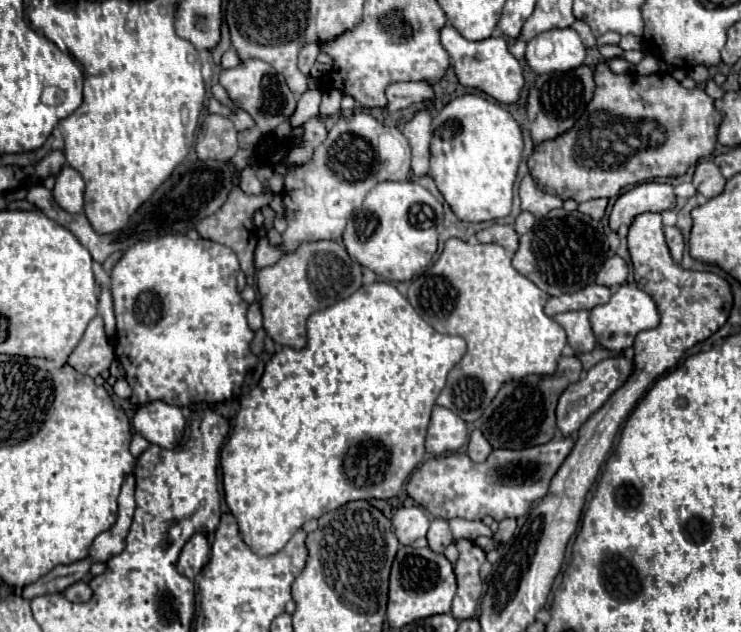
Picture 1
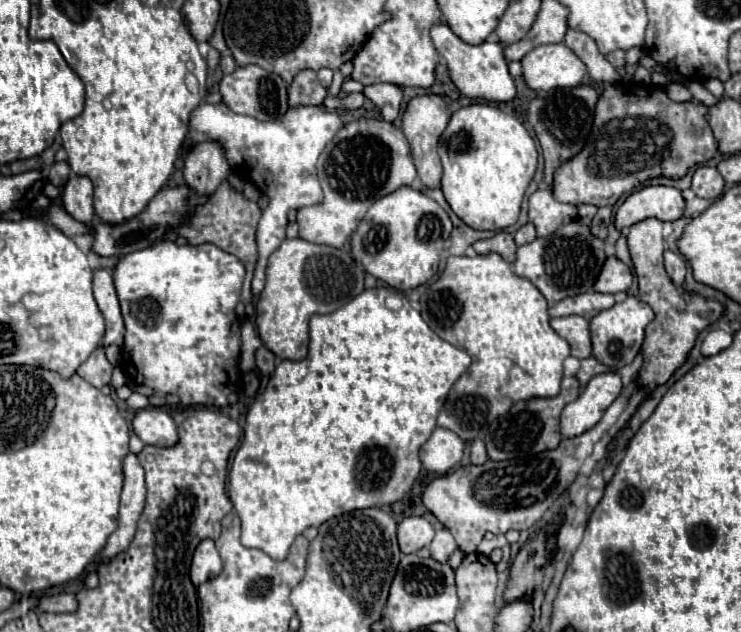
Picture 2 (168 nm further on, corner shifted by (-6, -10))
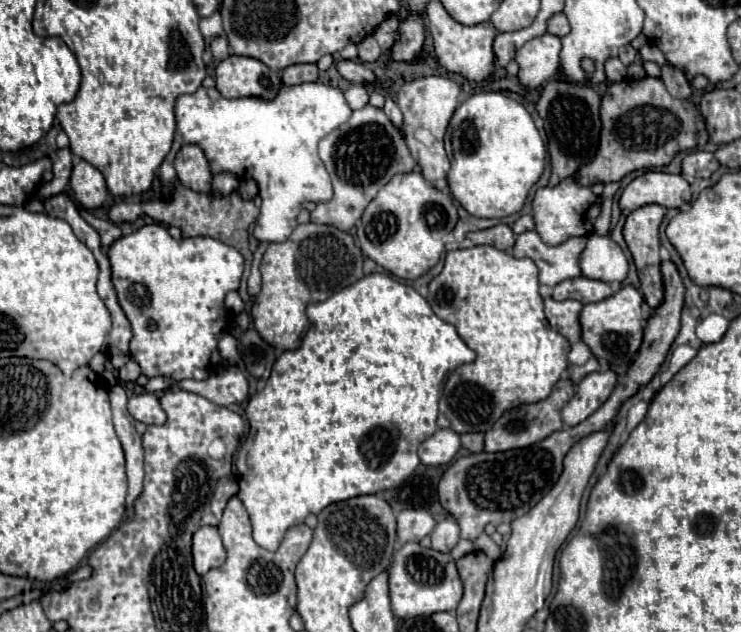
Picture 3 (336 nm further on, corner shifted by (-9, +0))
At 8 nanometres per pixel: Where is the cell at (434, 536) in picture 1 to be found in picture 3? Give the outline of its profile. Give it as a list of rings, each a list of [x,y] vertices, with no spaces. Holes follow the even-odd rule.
[[[443,519],[431,533],[431,547],[441,553],[449,553],[459,541],[459,525],[455,521]]]

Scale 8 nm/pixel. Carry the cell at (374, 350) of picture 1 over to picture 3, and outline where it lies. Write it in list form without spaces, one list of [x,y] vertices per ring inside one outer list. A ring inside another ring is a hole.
[[[371,273],[359,279],[355,285],[349,285],[347,289],[341,289],[339,293],[331,295],[327,301],[311,303],[307,305],[307,317],[309,317],[309,331],[305,333],[301,347],[295,351],[285,351],[279,355],[279,359],[273,365],[271,377],[267,381],[267,387],[253,395],[247,405],[247,419],[249,419],[249,435],[245,443],[241,445],[237,453],[237,473],[239,473],[239,499],[249,511],[251,525],[253,525],[253,539],[257,545],[275,551],[285,535],[285,531],[293,525],[299,525],[305,521],[309,513],[319,513],[327,505],[345,501],[357,495],[369,495],[379,493],[385,489],[399,487],[419,465],[417,447],[431,437],[431,433],[437,431],[437,403],[441,395],[443,381],[463,363],[471,363],[475,359],[475,353],[463,343],[463,339],[457,335],[455,327],[443,319],[439,319],[429,303],[409,285],[403,285],[395,281],[389,275],[383,273]]]

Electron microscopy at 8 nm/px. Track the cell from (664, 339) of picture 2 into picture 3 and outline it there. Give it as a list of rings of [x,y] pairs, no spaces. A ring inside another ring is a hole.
[[[655,203],[643,205],[635,211],[631,211],[623,225],[625,243],[633,255],[633,261],[635,261],[637,273],[639,273],[639,281],[641,281],[643,297],[651,309],[655,309],[663,301],[663,279],[661,279],[661,271],[659,271],[659,267],[661,267],[661,263],[659,263],[659,225],[663,221],[665,211],[667,211],[665,207],[655,205]]]

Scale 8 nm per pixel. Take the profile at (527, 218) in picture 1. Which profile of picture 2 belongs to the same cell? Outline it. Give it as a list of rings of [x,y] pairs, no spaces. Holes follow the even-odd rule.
[[[526,223],[526,225],[520,227],[518,233],[514,235],[516,245],[526,245],[526,243],[532,243],[534,239],[536,239],[536,227],[534,227],[534,223]]]

